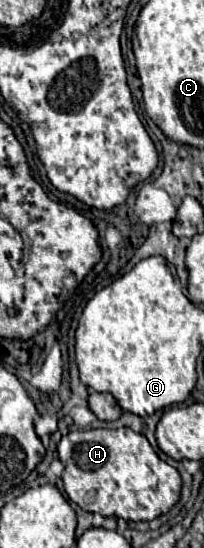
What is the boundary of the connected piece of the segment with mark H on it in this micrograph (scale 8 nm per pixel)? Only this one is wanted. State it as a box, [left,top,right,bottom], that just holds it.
[59,428,181,520]

